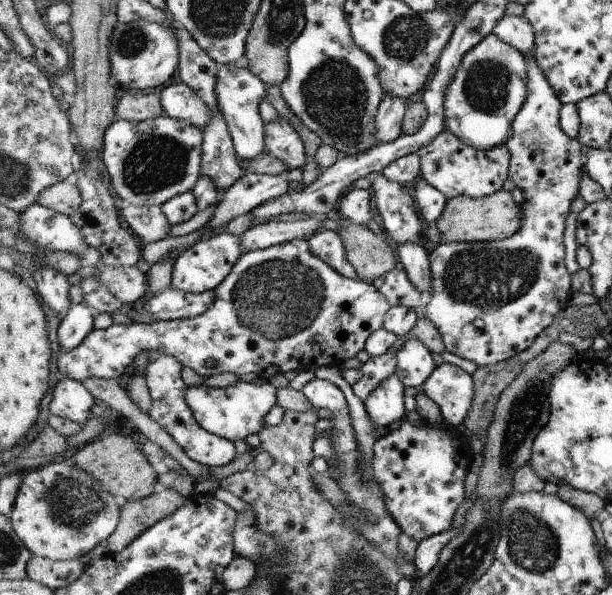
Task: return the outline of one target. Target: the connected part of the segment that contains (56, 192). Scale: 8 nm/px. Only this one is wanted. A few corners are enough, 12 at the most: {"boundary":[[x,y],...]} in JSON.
{"boundary":[[78,183],[48,187],[39,203],[72,217],[83,205]]}

